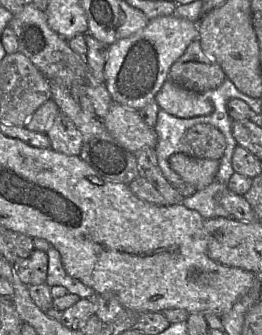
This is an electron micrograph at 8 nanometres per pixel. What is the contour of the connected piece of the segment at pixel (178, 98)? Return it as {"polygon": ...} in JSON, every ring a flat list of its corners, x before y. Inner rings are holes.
{"polygon":[[169,79,155,95,160,109,179,118,191,118,209,115,213,111,212,103,203,93,187,90]]}

